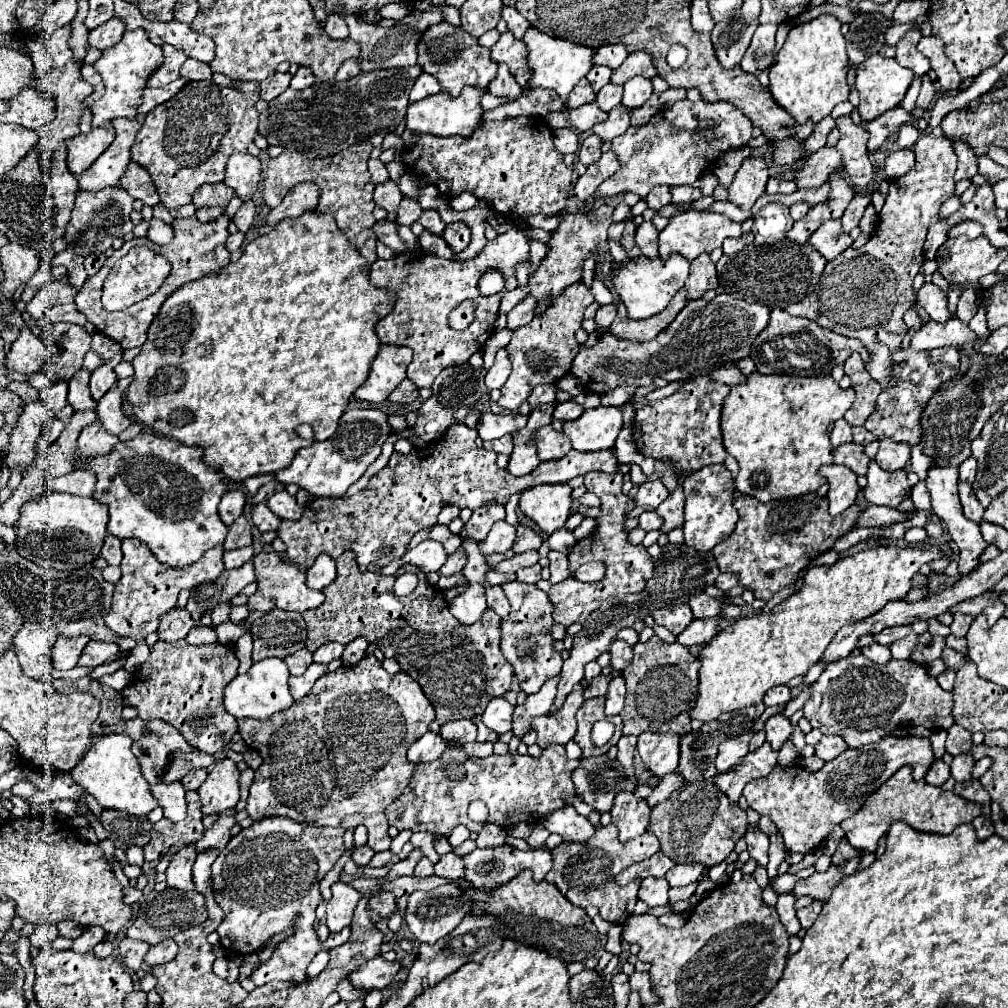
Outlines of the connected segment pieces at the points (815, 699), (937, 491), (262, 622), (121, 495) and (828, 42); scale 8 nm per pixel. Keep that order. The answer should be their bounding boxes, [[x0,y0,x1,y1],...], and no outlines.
[[803,655,953,749],[927,467,987,575],[251,611,307,661],[75,433,229,567],[769,15,849,123]]

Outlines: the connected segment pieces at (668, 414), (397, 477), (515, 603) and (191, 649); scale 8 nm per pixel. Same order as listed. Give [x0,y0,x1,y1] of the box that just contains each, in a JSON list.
[[633,375,727,475],[277,425,621,569],[501,581,563,693],[123,639,239,753]]

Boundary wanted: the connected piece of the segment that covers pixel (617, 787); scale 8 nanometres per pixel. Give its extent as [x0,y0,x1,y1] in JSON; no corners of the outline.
[571,755,627,813]

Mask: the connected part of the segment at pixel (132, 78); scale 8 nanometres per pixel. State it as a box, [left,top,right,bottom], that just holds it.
[91,29,163,129]

